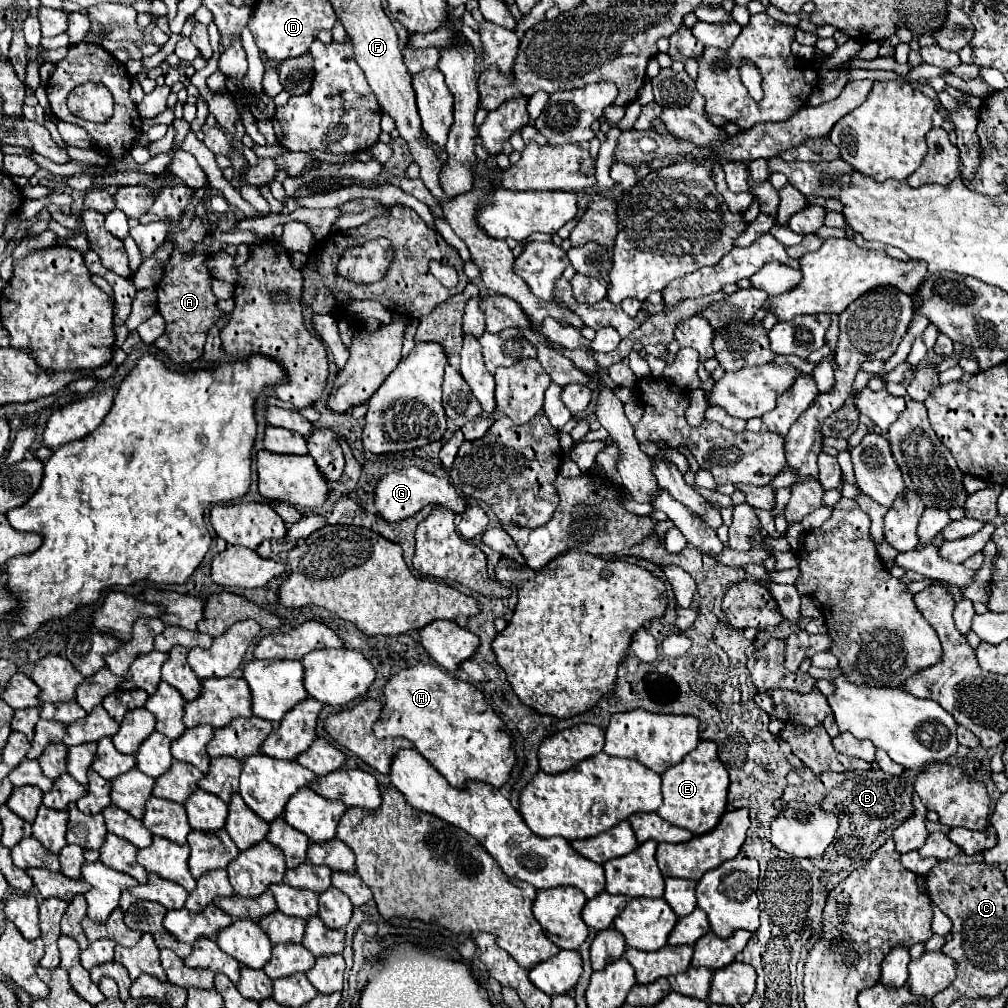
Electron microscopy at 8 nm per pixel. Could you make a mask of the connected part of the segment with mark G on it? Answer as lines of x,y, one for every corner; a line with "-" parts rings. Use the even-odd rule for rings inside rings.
406,467
402,471
388,473
376,487
374,505
378,509
378,515
388,523
396,523
406,517
412,517
426,505
442,505
446,509
452,509
454,513
462,513
466,509
466,501
456,493
456,489
448,483
448,479
430,475
418,467

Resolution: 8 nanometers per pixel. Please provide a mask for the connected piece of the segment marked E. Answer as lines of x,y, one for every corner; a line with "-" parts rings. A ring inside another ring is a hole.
700,741
698,747
684,757
682,763
662,773
662,795
664,805
656,811
668,823
688,829
694,835
704,835
716,827
722,813
726,811
728,793
728,771
718,759
718,747
714,741

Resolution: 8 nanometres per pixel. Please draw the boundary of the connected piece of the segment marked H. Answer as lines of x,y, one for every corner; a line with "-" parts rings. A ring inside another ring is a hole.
414,663
412,667
400,669
396,675
388,679
382,689
384,707
374,723
376,737
406,737
414,743
414,747
430,761
430,765
440,771
452,787
462,787
466,779
476,779
490,783
494,787
502,787
508,781
510,769
516,763
516,755
510,743
510,737
504,733
506,727
502,719
494,713
494,709
484,701
484,695
470,683
450,677
444,669
432,663

